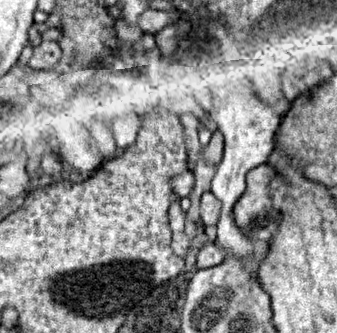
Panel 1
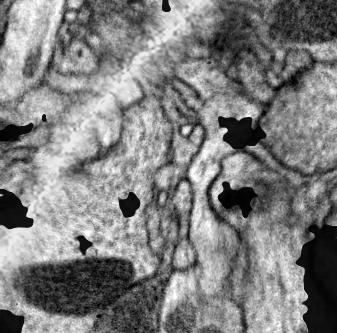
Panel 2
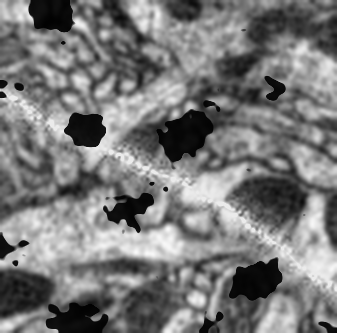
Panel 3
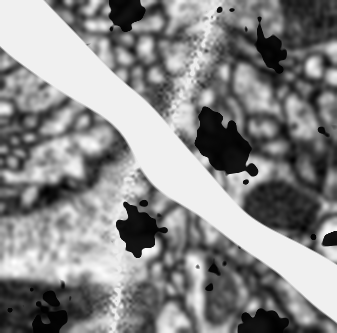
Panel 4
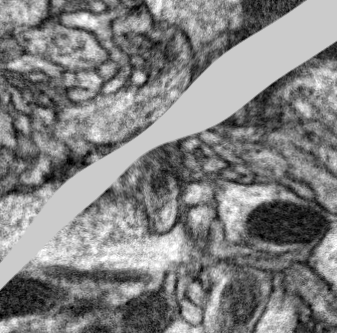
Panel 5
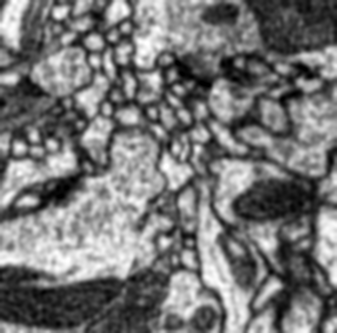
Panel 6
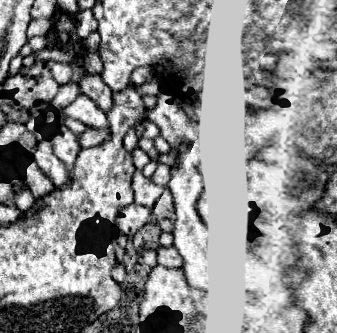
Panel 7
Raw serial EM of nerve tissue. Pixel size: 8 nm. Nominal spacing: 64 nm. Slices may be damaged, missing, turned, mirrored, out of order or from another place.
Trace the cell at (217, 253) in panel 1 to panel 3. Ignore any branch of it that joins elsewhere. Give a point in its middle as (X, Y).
(203, 280)

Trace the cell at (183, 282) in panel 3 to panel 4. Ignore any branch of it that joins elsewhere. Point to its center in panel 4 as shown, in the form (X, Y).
(174, 227)

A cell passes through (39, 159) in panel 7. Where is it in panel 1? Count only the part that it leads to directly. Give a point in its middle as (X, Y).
(125, 131)

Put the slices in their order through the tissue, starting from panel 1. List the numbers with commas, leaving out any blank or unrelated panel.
1, 2, 7, 6, 4, 5, 3

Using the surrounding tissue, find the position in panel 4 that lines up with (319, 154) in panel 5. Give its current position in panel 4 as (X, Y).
(324, 114)

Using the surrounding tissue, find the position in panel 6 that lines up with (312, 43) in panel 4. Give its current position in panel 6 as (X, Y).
(287, 51)

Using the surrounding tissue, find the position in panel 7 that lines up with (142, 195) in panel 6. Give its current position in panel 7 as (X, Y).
(110, 212)

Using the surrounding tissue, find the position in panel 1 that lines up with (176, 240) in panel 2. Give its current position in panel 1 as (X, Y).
(202, 245)

